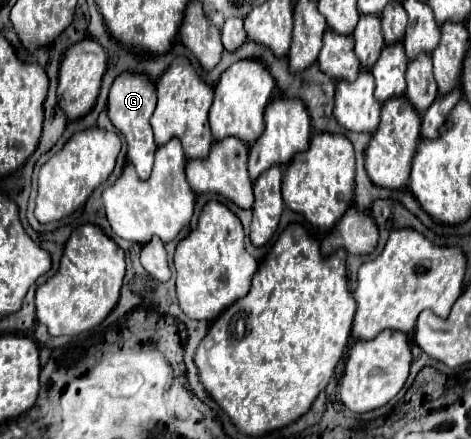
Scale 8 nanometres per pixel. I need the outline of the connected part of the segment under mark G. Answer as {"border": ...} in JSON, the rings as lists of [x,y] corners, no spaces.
{"border":[[[122,72],[110,88],[108,98],[108,116],[112,124],[124,134],[128,144],[128,160],[136,166],[136,172],[140,178],[148,178],[152,164],[154,164],[154,152],[156,142],[152,138],[152,126],[150,118],[156,110],[156,86],[146,74],[134,74],[134,72]]]}

